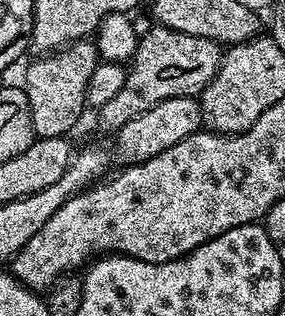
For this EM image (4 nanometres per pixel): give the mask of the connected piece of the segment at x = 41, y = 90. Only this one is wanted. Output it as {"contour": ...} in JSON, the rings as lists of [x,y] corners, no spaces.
{"contour":[[[85,38],[61,47],[59,51],[43,54],[35,63],[27,65],[24,90],[32,109],[32,125],[37,138],[51,139],[71,134],[69,131],[77,125],[82,111],[87,110],[88,81],[92,78],[92,69],[96,69],[99,62],[96,43]]]}

